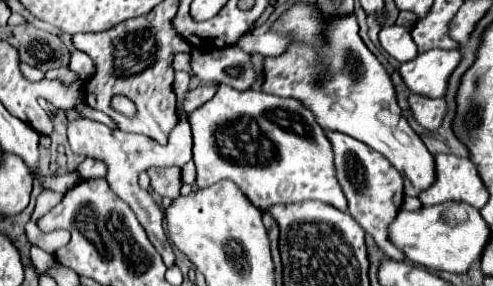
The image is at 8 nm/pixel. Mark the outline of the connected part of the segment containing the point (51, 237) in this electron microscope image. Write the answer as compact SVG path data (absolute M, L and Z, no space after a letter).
M29 220L25 224L25 234L27 234L27 240L33 242L35 246L39 246L45 252L54 256L55 252L65 246L71 238L71 234L67 230L53 231L50 233L39 232L37 224L33 220Z

